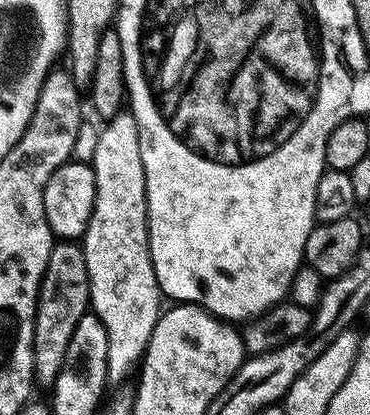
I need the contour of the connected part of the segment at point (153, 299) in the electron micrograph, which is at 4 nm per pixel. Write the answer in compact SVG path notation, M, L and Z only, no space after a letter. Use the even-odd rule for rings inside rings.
M130 111L110 118L100 128L97 151L89 164L95 171L95 202L89 227L81 238L91 292L89 309L101 319L109 339L107 380L121 383L129 373L134 374L142 362L161 312L161 294L149 251L141 139L135 116Z

